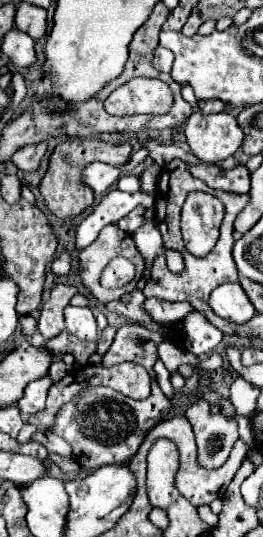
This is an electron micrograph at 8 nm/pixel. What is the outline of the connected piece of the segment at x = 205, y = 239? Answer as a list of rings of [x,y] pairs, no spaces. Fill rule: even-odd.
[[[201,191],[187,195],[180,226],[184,246],[191,255],[202,258],[215,247],[223,215],[225,207],[217,197]]]

